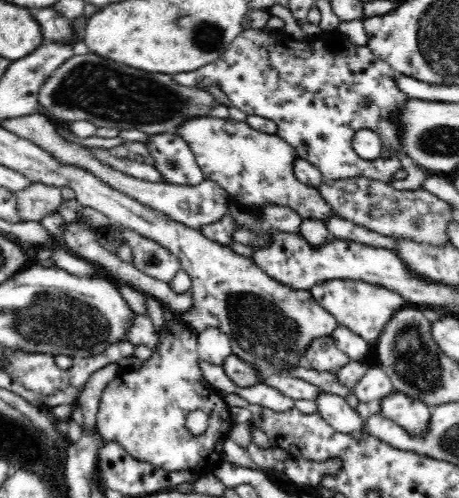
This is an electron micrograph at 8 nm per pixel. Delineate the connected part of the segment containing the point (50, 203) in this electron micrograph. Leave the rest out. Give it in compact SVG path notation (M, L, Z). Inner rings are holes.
M41 182L31 183L16 194L19 215L26 221L41 221L47 214L55 213L63 204L61 189Z

